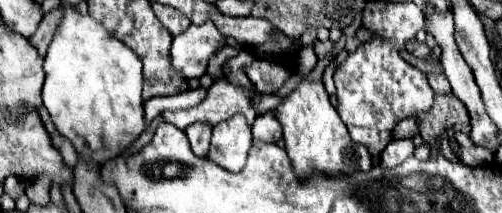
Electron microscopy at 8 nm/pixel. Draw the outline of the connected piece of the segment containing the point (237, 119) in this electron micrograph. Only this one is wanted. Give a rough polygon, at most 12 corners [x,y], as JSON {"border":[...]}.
{"border":[[243,116],[213,126],[207,158],[241,172],[251,148]]}

